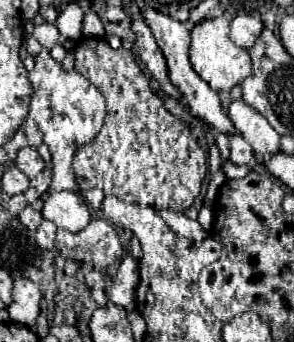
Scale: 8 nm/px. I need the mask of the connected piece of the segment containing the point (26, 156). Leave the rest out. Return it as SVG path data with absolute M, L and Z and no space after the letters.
M24 147L24 149L18 151L16 167L18 167L28 179L34 179L38 173L42 173L44 161L42 161L42 157L38 155L38 151L36 151L34 147Z

